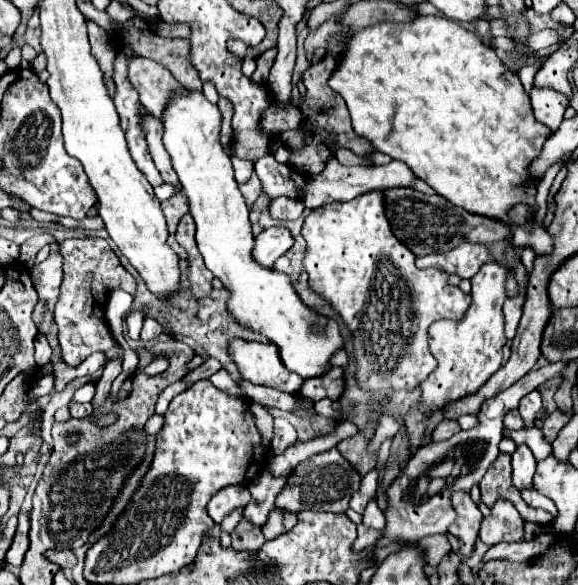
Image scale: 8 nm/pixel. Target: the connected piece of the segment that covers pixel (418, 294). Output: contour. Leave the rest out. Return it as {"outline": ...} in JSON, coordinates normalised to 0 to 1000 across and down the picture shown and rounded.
{"outline":[[[644,325],[606,345],[578,345],[540,359],[526,379],[522,403],[533,414],[526,458],[536,468],[536,489],[574,520],[612,574],[623,660],[637,667],[713,667],[740,646],[754,629],[754,615],[740,595],[740,557],[768,544],[799,544],[817,509],[792,489],[775,489],[775,468],[765,462],[723,462],[716,455],[716,434],[675,393],[664,362],[664,328]]]}

